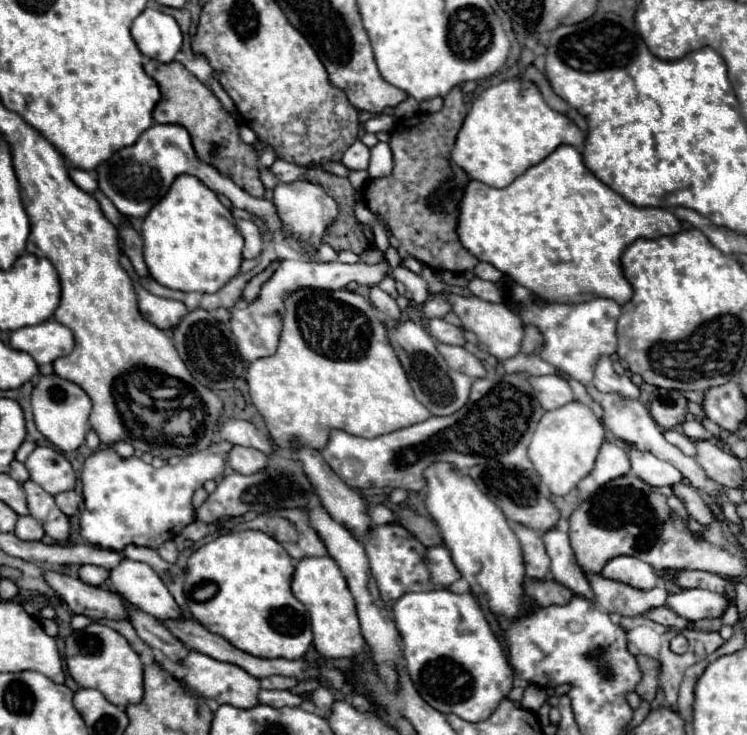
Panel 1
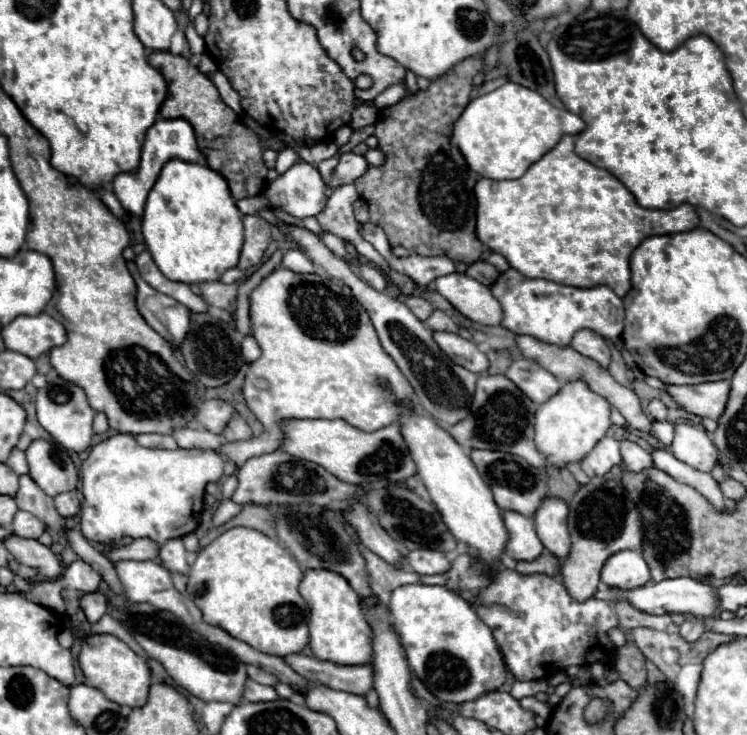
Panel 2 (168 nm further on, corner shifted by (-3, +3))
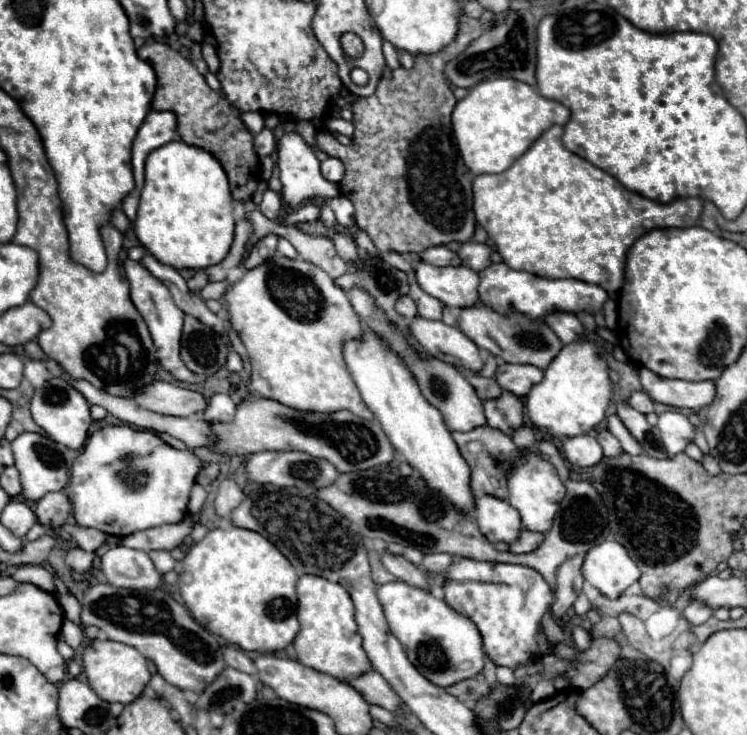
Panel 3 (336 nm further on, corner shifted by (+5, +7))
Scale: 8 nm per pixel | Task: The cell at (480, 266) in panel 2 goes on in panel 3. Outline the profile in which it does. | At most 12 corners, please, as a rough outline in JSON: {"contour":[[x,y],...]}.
{"contour":[[478,242],[460,246],[462,266],[480,272],[488,268],[490,248]]}

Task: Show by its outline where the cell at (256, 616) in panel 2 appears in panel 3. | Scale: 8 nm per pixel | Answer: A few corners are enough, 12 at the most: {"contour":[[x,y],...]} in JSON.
{"contour":[[258,532],[180,562],[190,614],[230,644],[294,642],[296,568]]}

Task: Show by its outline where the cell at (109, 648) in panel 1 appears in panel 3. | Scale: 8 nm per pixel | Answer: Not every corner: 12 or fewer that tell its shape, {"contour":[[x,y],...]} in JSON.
{"contour":[[96,638],[82,652],[88,684],[130,704],[150,680],[146,658]]}

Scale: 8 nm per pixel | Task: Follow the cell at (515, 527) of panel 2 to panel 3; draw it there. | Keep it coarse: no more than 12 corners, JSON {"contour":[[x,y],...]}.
{"contour":[[476,498],[474,516],[492,544],[514,544],[520,514],[506,500]]}

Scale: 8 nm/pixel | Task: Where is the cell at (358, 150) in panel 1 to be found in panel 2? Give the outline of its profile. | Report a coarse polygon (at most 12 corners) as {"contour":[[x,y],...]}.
{"contour":[[342,152],[328,184],[338,188],[360,178],[368,162],[360,154]]}

